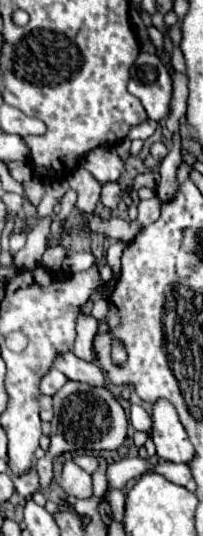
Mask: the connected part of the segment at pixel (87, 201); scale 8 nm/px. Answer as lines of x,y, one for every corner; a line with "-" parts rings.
82,166
74,168
68,174
68,182
70,188
74,188
78,192
78,210
82,210
84,214
94,214
94,208
100,200
100,182

